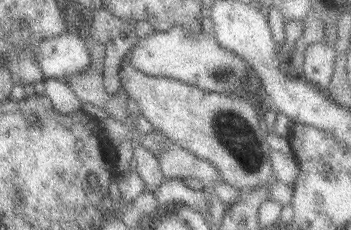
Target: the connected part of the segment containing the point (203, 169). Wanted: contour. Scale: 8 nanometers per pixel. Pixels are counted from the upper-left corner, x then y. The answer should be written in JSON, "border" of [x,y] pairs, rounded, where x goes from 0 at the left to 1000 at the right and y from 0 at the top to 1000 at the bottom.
{"border":[[[481,604],[456,609],[444,691],[467,774],[558,774],[575,791],[581,830],[601,830],[607,796],[630,791],[598,704],[550,678]]]}

